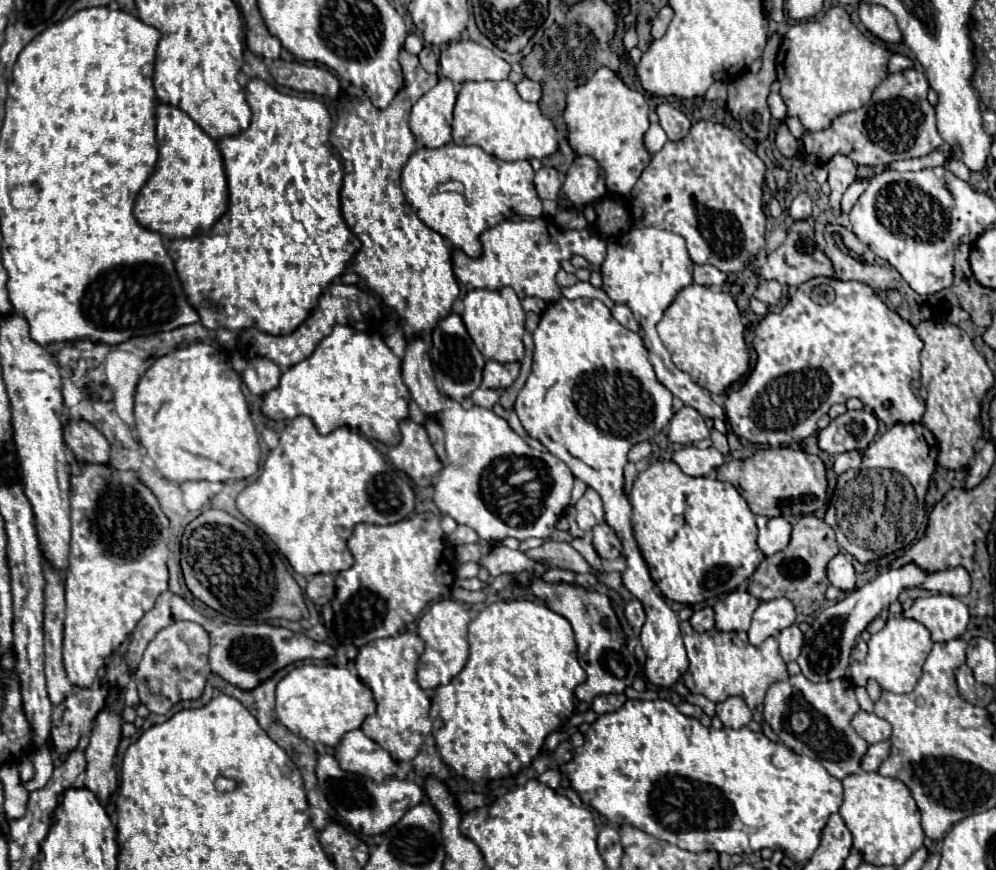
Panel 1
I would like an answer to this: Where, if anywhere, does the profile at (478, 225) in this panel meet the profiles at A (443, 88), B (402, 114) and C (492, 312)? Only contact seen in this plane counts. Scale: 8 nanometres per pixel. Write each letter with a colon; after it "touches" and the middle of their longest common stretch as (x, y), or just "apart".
A: touches (435, 147)
B: touches (412, 207)
C: apart

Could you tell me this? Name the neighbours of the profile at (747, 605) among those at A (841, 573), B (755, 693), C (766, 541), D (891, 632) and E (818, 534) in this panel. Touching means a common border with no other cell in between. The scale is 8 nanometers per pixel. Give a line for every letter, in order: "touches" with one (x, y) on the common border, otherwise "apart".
A: apart
B: touches (730, 630)
C: apart
D: apart
E: touches (752, 594)

